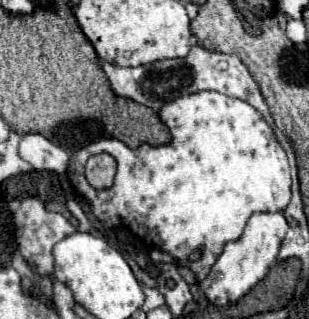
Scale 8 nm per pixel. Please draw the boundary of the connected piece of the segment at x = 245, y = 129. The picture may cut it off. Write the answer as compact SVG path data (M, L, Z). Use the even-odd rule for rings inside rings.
M197 92L167 102L159 110L159 118L171 132L171 142L161 146L141 144L129 148L117 138L103 138L89 146L83 146L71 156L69 180L77 194L91 202L93 214L107 226L127 226L133 234L143 238L149 246L159 248L173 258L179 266L185 266L197 274L201 282L229 240L237 240L251 214L255 212L283 212L291 200L291 178L285 150L277 142L271 126L265 118L247 102L225 96L221 92ZM91 152L109 152L117 160L117 174L111 188L97 190L85 178L85 162ZM201 250L203 256L197 262L189 262L189 254Z

